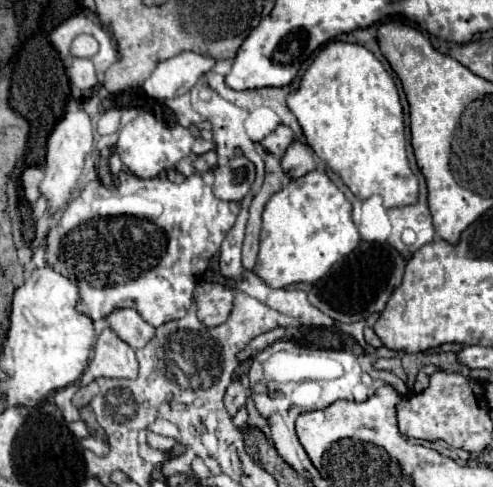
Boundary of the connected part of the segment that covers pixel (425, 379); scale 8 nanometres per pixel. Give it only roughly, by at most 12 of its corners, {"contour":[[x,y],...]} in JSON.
{"contour":[[423,367],[411,387],[413,393],[423,393],[429,385],[429,375],[437,367]]}

